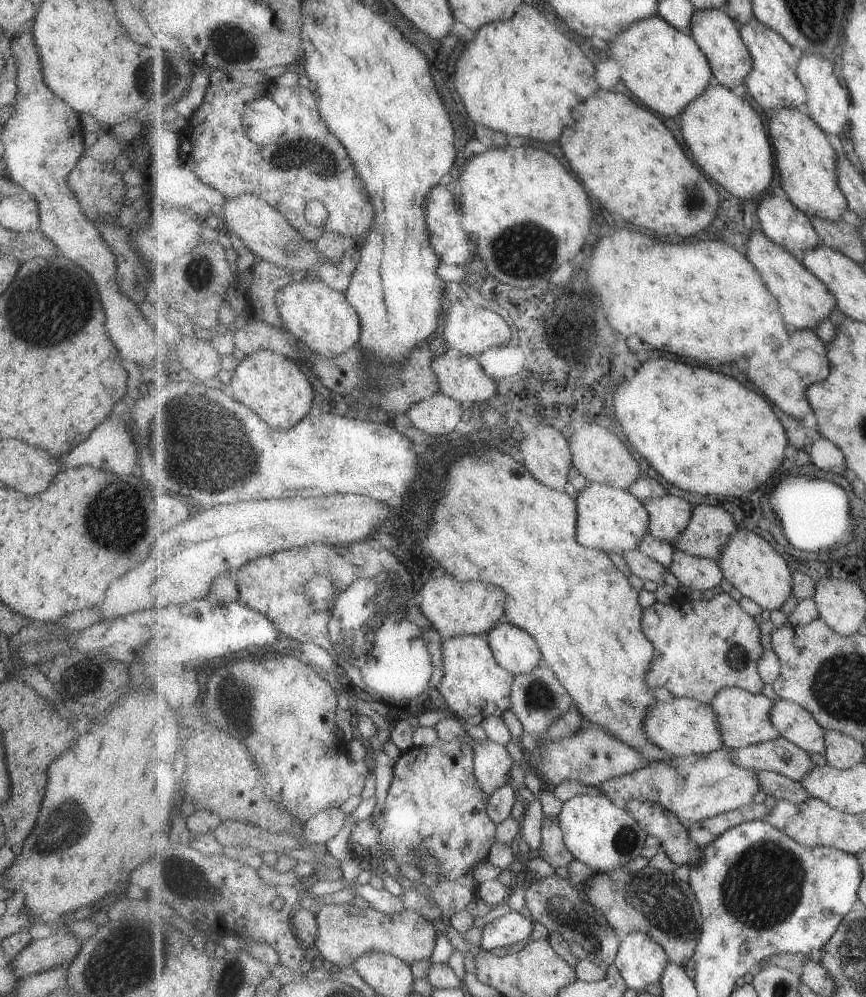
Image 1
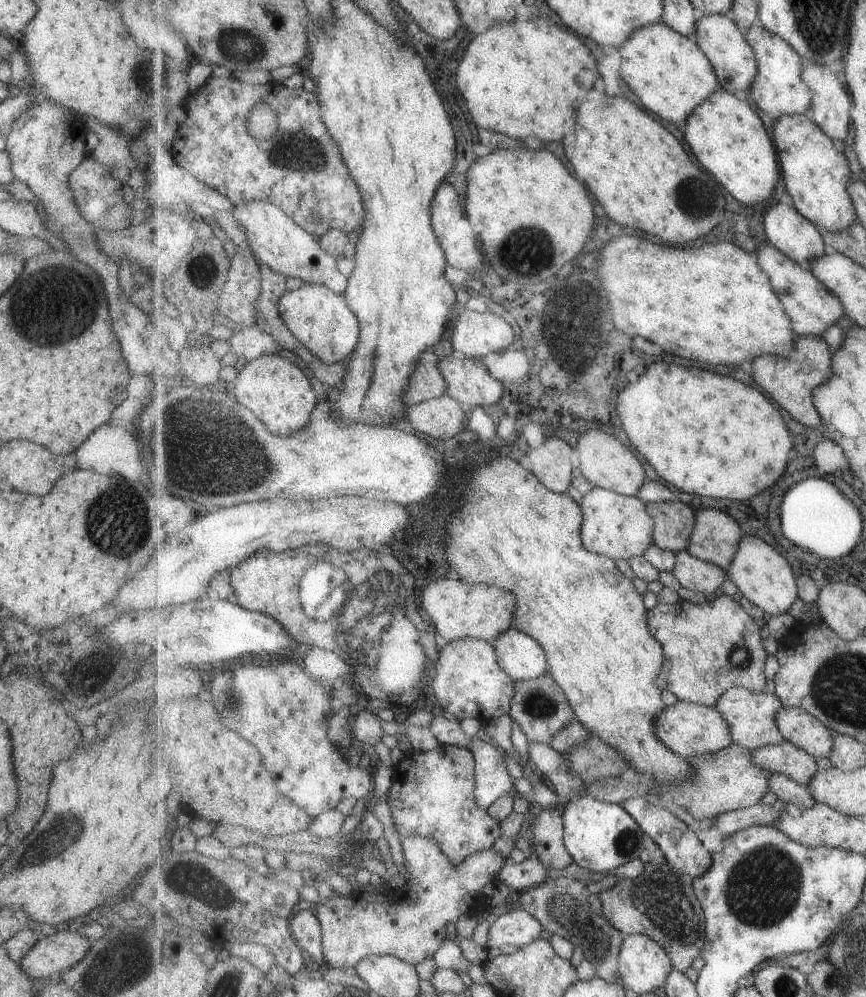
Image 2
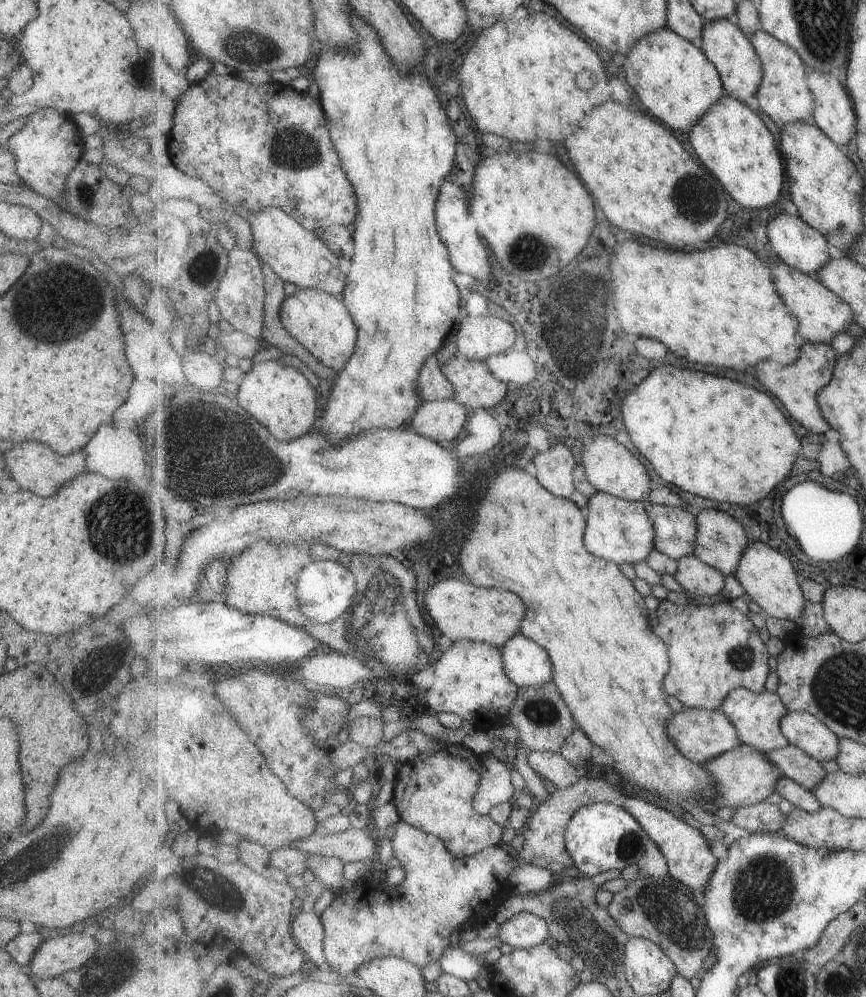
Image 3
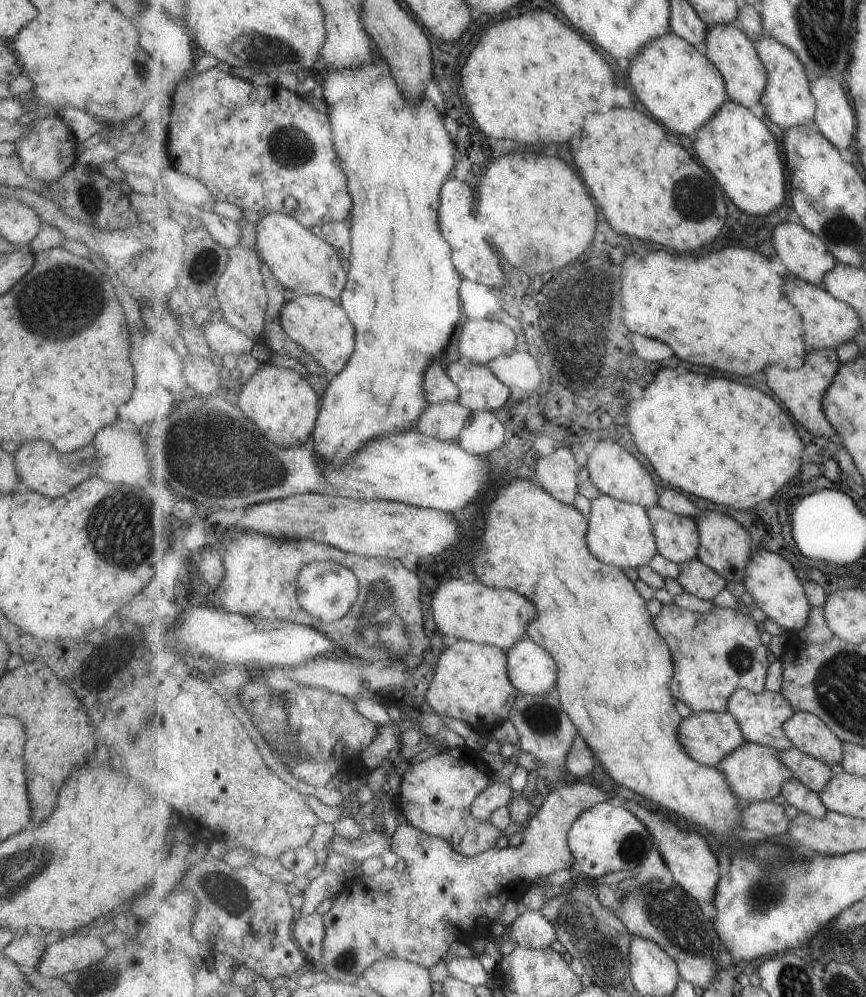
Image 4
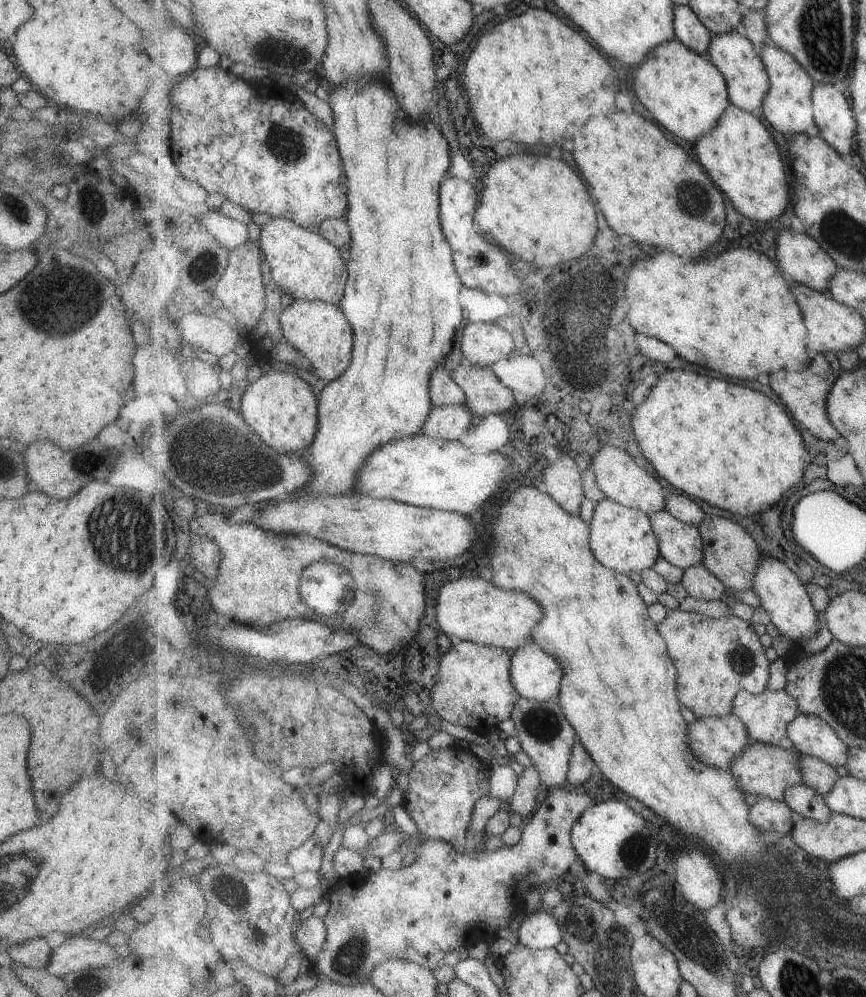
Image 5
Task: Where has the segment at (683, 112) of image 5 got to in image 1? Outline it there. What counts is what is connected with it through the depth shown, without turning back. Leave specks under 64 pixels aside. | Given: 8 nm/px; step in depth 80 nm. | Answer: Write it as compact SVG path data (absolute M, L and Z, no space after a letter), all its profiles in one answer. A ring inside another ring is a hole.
M658 14L633 23L613 42L607 42L611 59L621 67L629 90L657 114L675 118L708 86L715 83L712 64L690 32L675 28Z

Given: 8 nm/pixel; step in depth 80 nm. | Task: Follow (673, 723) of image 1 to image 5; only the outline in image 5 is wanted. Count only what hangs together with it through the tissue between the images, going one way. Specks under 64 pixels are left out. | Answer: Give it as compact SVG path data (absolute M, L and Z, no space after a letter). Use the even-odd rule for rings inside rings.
M733 713L724 717L696 717L689 725L688 740L699 760L709 766L725 770L730 770L736 758L739 758L752 742L745 721Z

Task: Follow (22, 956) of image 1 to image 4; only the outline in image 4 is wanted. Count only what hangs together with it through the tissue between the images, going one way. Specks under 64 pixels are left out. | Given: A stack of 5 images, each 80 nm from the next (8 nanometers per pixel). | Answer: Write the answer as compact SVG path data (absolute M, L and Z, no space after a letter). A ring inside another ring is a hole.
M70 932L45 947L35 968L44 977L62 977L65 973L87 968L103 958L108 949L99 937Z

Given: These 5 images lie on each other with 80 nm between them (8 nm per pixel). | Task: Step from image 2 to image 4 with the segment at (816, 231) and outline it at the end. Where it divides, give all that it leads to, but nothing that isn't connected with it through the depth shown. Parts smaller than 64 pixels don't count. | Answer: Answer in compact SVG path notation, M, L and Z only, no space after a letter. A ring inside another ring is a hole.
M783 222L775 228L775 251L789 273L823 286L824 276L839 262L824 240L803 224Z

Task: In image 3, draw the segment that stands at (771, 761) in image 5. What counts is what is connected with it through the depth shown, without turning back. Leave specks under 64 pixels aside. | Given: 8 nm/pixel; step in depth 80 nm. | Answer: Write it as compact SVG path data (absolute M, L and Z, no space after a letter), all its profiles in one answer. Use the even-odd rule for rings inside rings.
M741 743L738 747L724 752L723 755L709 759L701 765L707 768L710 774L713 773L721 794L721 798L716 798L714 806L711 803L700 804L707 811L715 811L724 806L732 806L738 809L739 807L748 807L763 801L775 799L777 781L785 775L784 771L776 764L773 764L765 753L745 743Z

